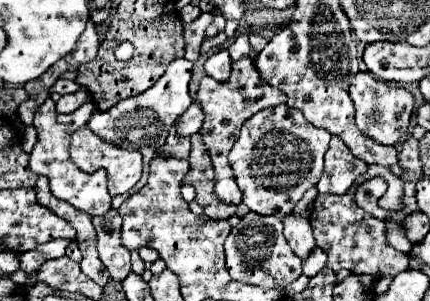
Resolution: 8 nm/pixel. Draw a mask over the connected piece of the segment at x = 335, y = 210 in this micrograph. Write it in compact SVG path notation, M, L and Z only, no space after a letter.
M354 183L344 195L318 195L310 213L310 223L314 229L316 245L328 255L326 265L332 271L350 269L352 273L366 275L396 275L408 267L410 257L398 253L386 243L386 227L382 221L376 221L370 213L360 209L354 201L358 183Z

